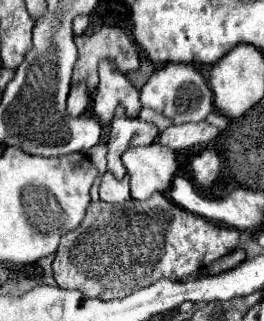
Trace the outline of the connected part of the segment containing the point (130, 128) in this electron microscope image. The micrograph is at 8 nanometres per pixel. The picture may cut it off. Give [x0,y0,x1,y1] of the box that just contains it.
[108,108,158,178]

